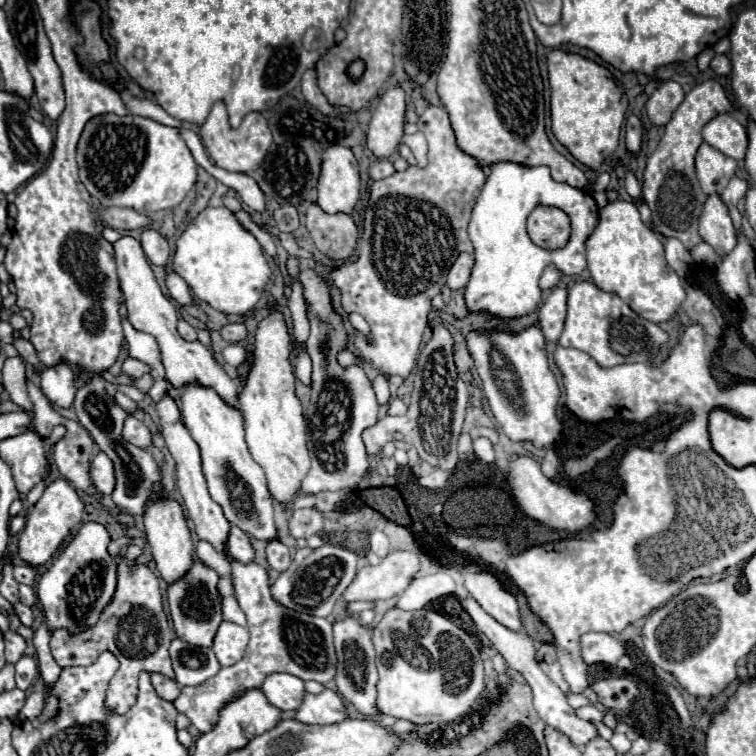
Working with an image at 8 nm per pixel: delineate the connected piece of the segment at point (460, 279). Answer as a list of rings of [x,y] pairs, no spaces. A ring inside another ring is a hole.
[[[461,254],[461,256],[455,260],[455,264],[451,266],[451,270],[449,270],[447,286],[449,286],[451,290],[465,288],[467,282],[469,282],[471,270],[473,270],[473,256],[471,256],[471,254]]]

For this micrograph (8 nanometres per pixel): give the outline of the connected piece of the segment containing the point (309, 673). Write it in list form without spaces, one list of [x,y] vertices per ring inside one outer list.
[[[231,562],[231,576],[235,584],[235,596],[239,600],[241,610],[247,616],[247,628],[251,632],[251,640],[245,656],[237,664],[221,668],[213,678],[207,678],[199,686],[181,688],[181,696],[173,702],[177,712],[185,714],[199,732],[209,732],[215,726],[219,710],[229,700],[233,700],[235,696],[239,696],[249,688],[261,688],[267,674],[287,672],[301,680],[317,680],[325,684],[333,680],[337,672],[337,656],[331,634],[333,624],[327,618],[297,614],[275,602],[269,592],[267,570],[261,568],[259,564],[243,566]]]

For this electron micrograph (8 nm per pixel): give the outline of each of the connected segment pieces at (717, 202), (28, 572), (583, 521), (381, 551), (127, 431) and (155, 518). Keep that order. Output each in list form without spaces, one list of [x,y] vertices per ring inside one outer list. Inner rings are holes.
[[[711,194],[705,202],[699,218],[699,234],[703,236],[703,242],[711,244],[721,258],[737,244],[737,230],[733,228],[725,202],[717,194]]]
[[[17,564],[15,566],[15,580],[21,582],[21,584],[33,584],[35,576],[37,576],[37,570],[39,568],[35,568],[31,564]]]
[[[521,456],[515,462],[511,462],[509,486],[511,486],[513,494],[515,494],[521,510],[529,518],[539,520],[539,522],[543,522],[545,526],[549,526],[553,530],[567,530],[567,532],[585,530],[595,520],[593,502],[585,494],[577,494],[571,488],[545,478],[541,468],[539,468],[539,464],[533,458],[529,458],[529,456]]]
[[[373,530],[369,534],[369,542],[371,542],[371,552],[379,554],[379,556],[387,556],[391,552],[391,544],[389,538],[381,532],[381,530]]]
[[[129,416],[125,420],[125,426],[123,426],[123,432],[121,436],[125,438],[125,442],[129,444],[135,444],[139,448],[149,448],[151,446],[151,432],[147,430],[147,426],[137,420],[135,416]]]
[[[155,490],[155,494],[151,496],[151,502],[147,504],[143,524],[145,524],[147,542],[151,546],[151,554],[157,562],[157,570],[161,578],[167,584],[177,582],[177,578],[183,578],[189,572],[189,566],[193,566],[195,562],[193,560],[193,538],[187,528],[187,520],[185,520],[181,506],[171,498],[159,498],[159,490]]]

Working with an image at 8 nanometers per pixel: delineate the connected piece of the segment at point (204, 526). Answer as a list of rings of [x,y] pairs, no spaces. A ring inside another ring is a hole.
[[[165,396],[159,404],[157,404],[157,414],[161,418],[161,428],[163,428],[163,438],[167,442],[169,452],[173,454],[175,462],[177,462],[177,486],[179,492],[185,500],[185,510],[189,514],[189,518],[195,522],[195,532],[201,540],[211,542],[221,554],[225,554],[225,542],[227,542],[227,532],[229,532],[229,522],[223,516],[223,510],[219,504],[215,504],[209,496],[207,490],[207,482],[205,476],[201,472],[201,456],[199,456],[199,446],[195,444],[195,440],[191,438],[191,434],[187,432],[187,428],[181,422],[181,414],[177,404],[173,402],[171,396]]]

